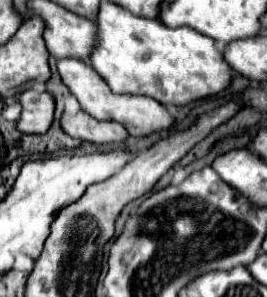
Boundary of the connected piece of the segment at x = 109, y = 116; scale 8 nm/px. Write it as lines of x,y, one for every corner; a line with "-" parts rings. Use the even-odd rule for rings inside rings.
59,59
57,69
61,73
63,83
69,87
69,91
81,103
83,111
99,121
119,121
121,125
125,125
125,129
133,137
143,137
149,133
157,133
161,129
171,129
175,125
175,115
171,115
171,111
165,109
155,99
143,97
143,95
117,95
117,93
113,93
109,89
109,85
99,77
99,73
95,73
95,69
91,67
89,61

